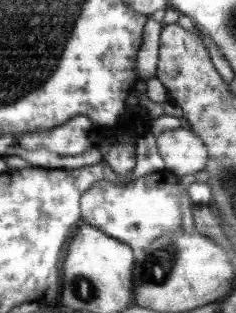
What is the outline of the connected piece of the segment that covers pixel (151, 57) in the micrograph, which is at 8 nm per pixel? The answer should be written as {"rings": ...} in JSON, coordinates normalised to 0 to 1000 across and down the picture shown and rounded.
{"rings":[[[627,54],[627,73],[610,83],[610,137],[597,141],[593,166],[581,173],[576,224],[597,252],[661,246],[665,195],[674,195],[674,109],[699,80],[665,73],[657,61]]]}

